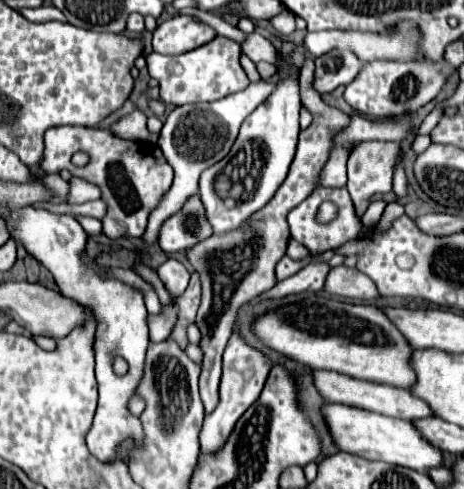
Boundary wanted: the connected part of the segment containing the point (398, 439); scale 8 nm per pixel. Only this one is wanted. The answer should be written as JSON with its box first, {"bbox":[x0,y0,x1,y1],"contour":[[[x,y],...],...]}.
{"bbox":[323,403,443,471],"contour":[[[327,403],[323,407],[325,419],[331,427],[333,439],[341,451],[361,455],[373,461],[385,461],[401,467],[409,467],[415,471],[431,471],[435,467],[443,465],[443,451],[435,445],[431,445],[419,429],[411,421],[403,419],[393,419],[385,415],[375,415],[365,409],[349,407],[349,405],[339,405],[339,403]]]}

